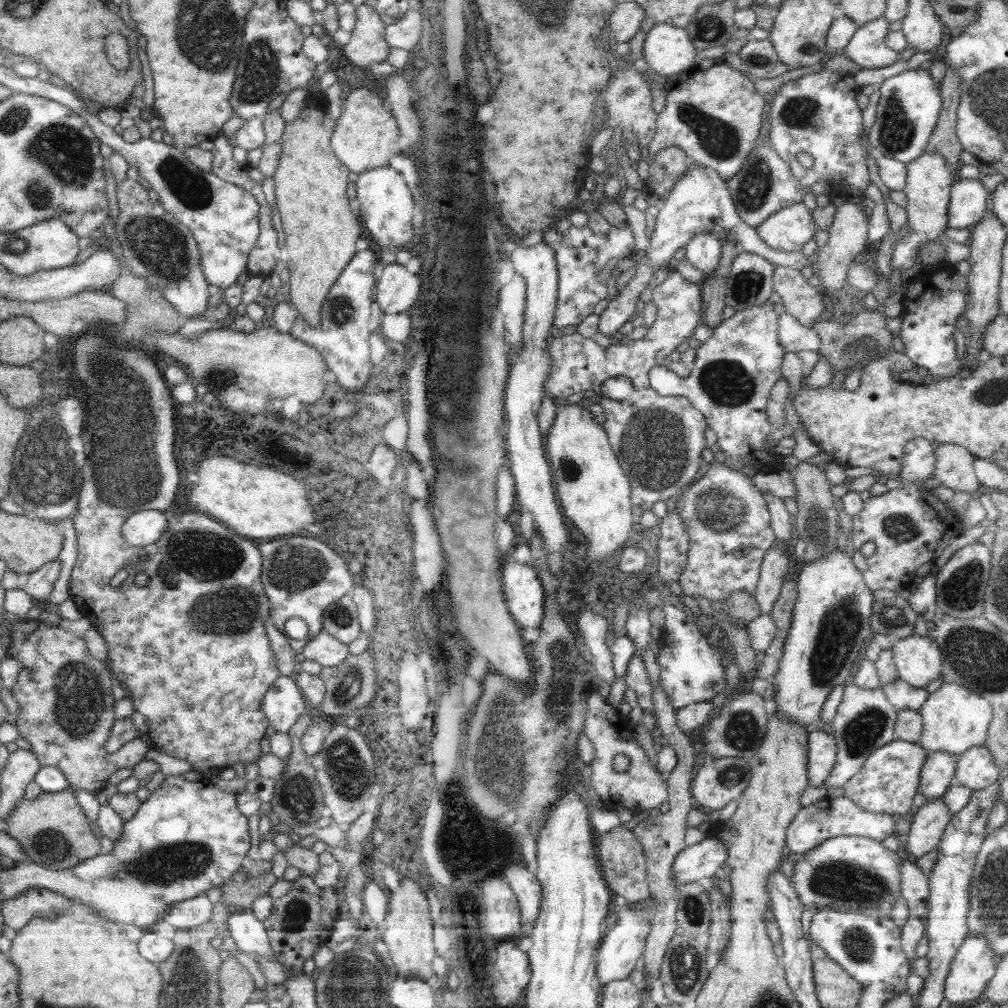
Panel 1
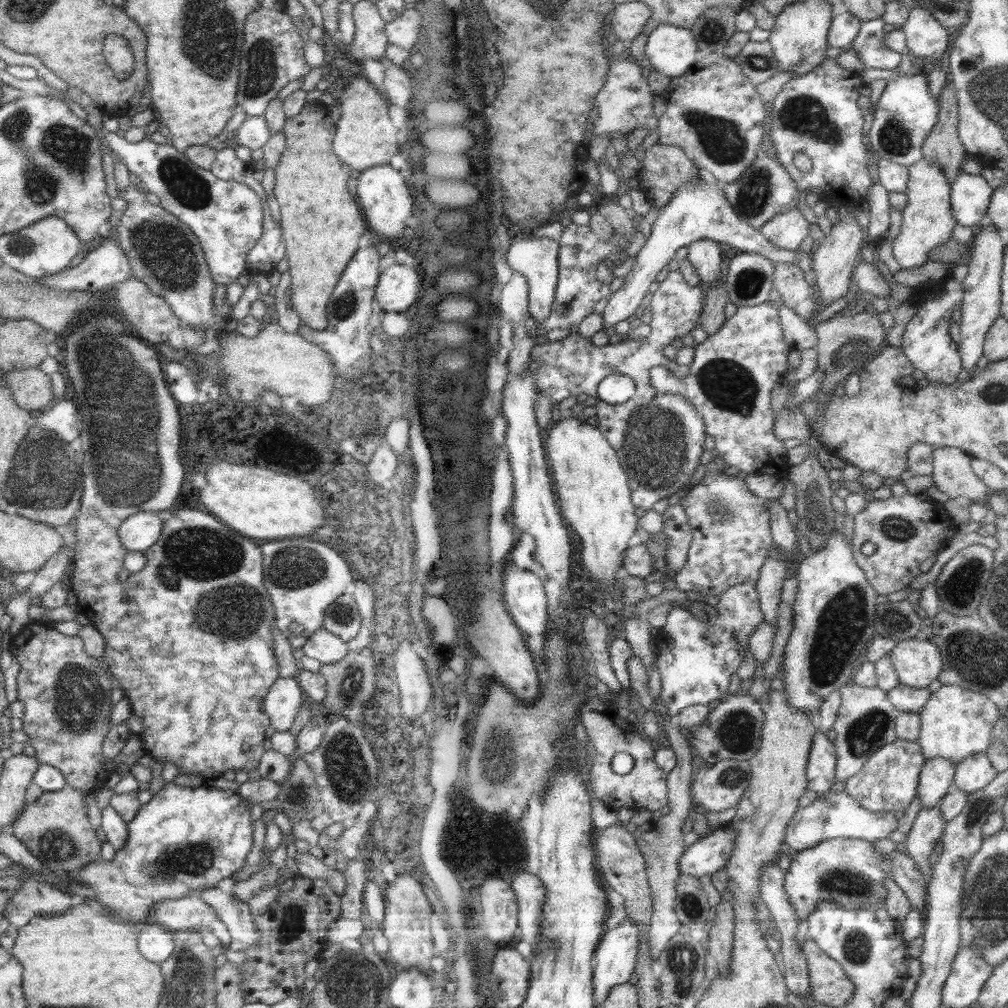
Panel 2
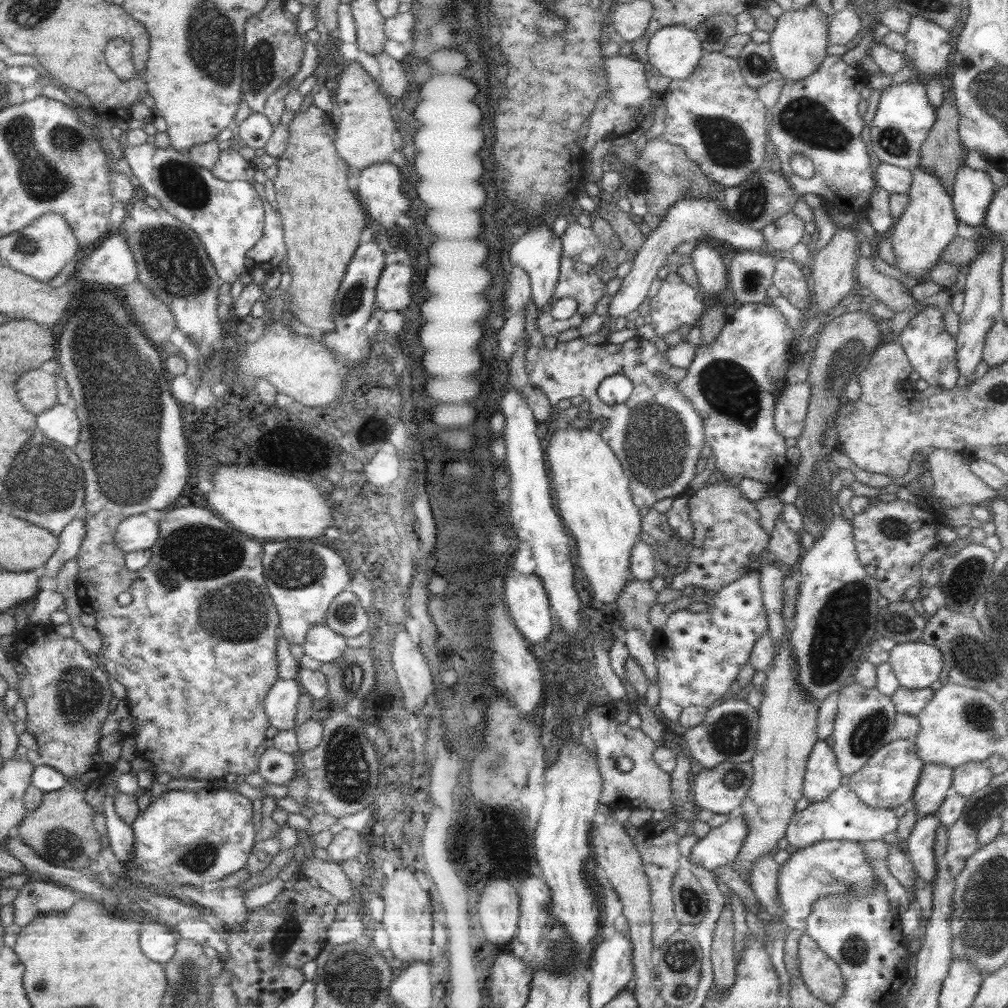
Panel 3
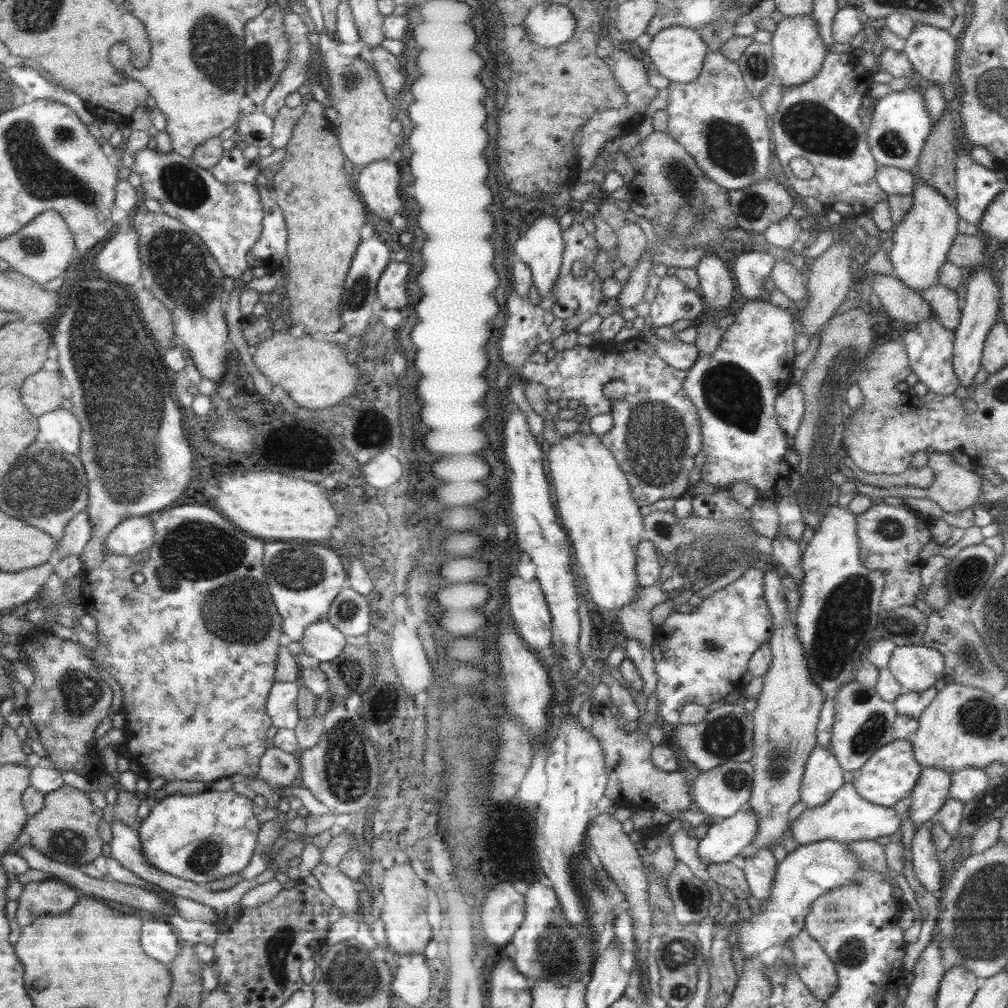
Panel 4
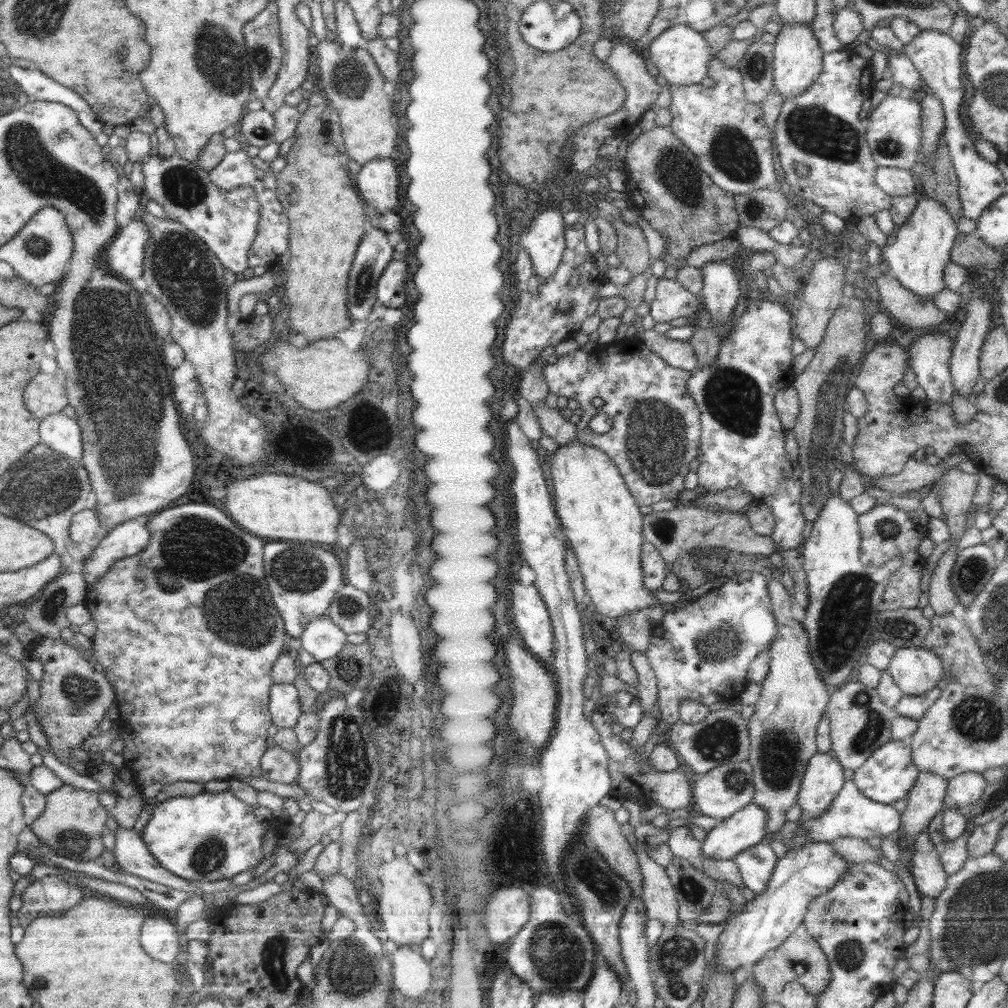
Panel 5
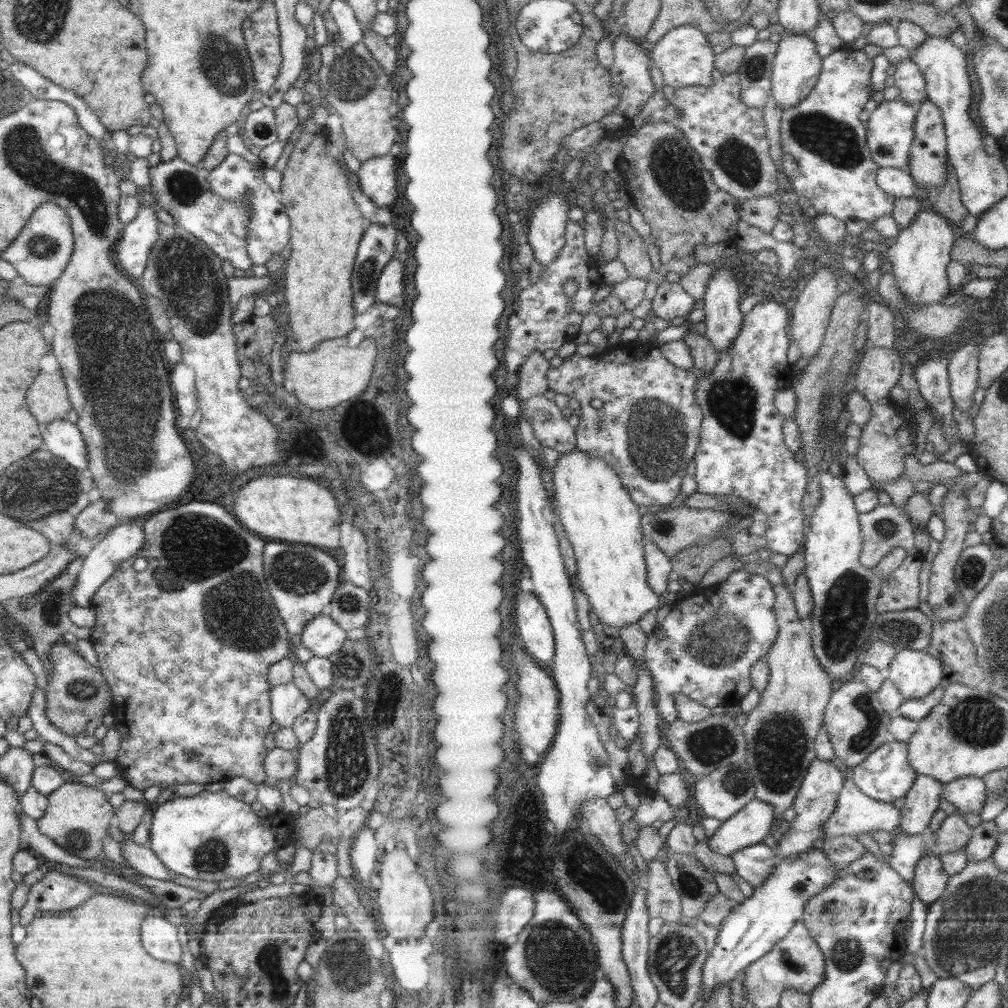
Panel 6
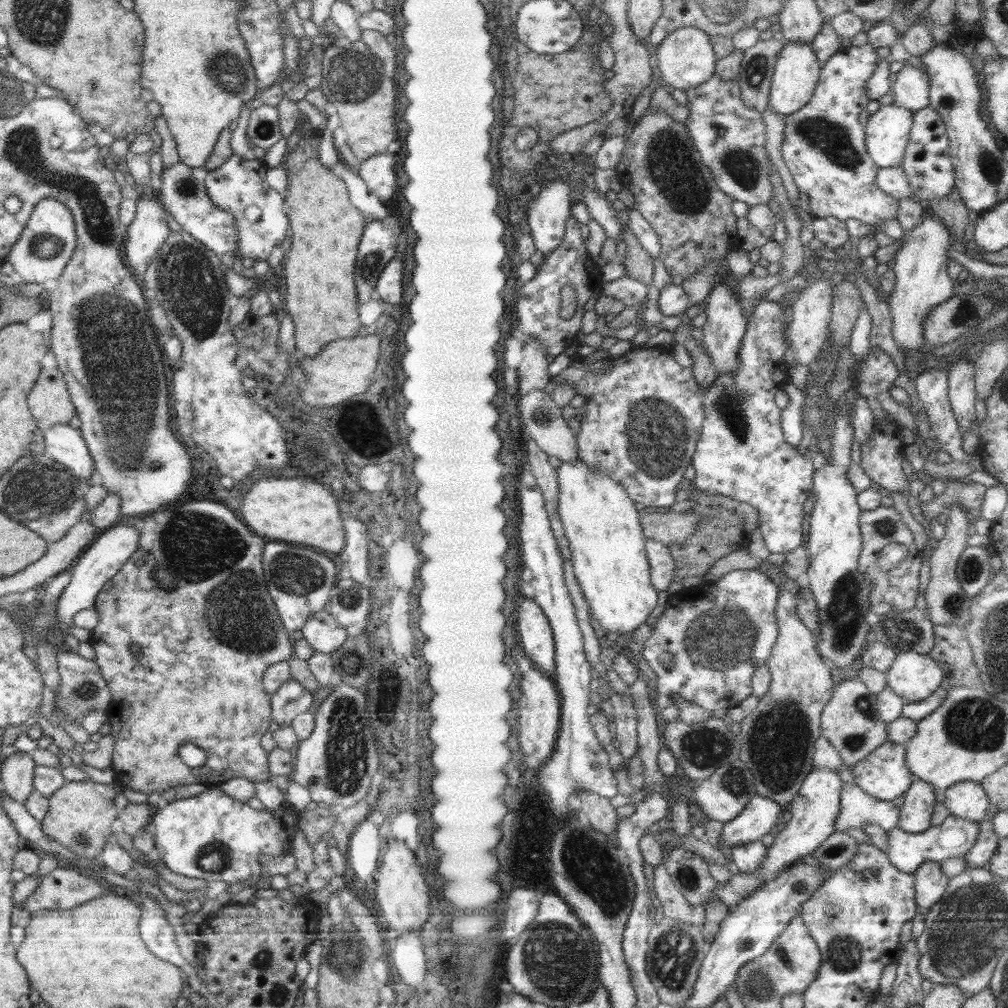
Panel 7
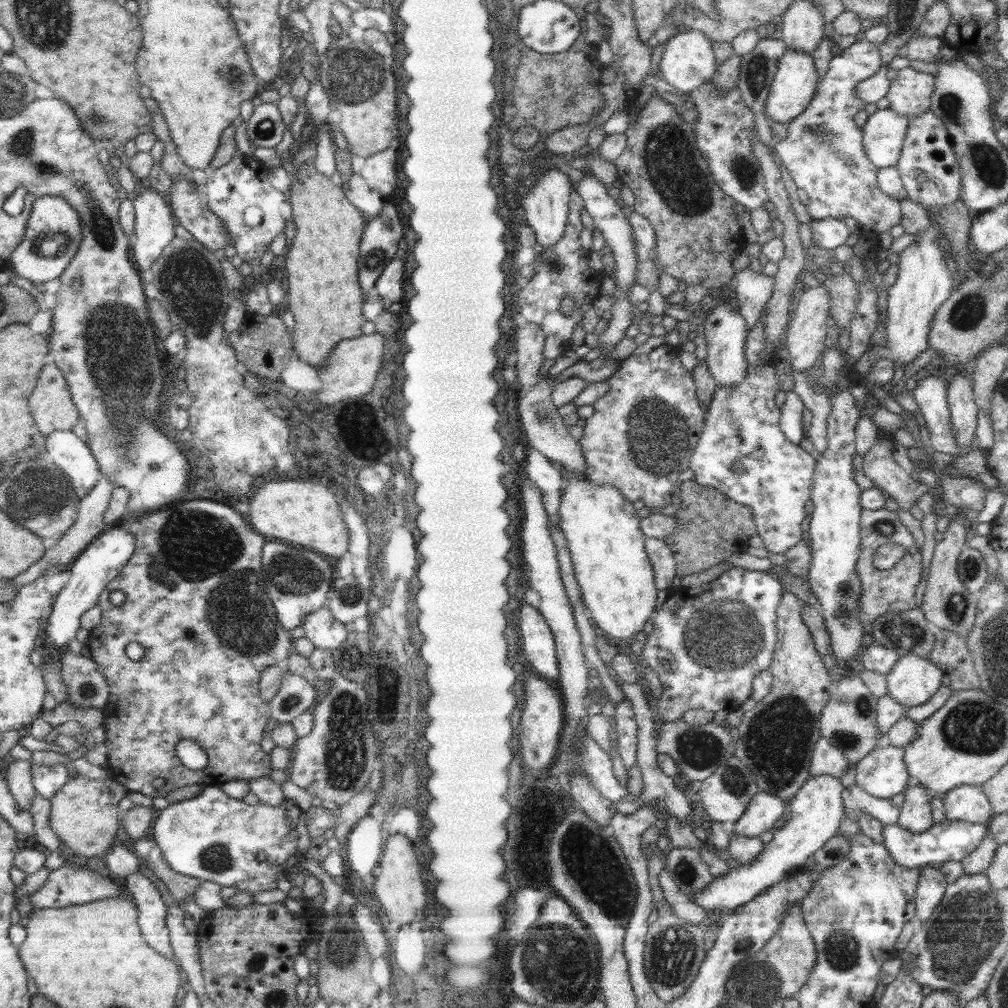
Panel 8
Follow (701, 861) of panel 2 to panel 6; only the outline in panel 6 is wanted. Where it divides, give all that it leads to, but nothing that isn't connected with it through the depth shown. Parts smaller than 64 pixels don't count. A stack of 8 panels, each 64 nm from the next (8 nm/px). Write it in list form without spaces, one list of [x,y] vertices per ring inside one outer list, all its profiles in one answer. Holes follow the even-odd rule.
[[[752,800],[748,804],[744,805],[734,817],[726,820],[717,829],[712,839],[709,840],[710,847],[723,856],[729,856],[742,848],[752,846],[754,844],[763,843],[764,838],[768,834],[775,833],[775,816],[774,806],[761,802],[760,800]]]

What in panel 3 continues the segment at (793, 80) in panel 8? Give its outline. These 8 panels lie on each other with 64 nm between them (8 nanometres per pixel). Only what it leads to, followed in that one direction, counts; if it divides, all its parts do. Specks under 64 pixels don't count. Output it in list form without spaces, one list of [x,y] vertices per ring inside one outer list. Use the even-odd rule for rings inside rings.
[[[812,2],[810,6],[794,12],[784,12],[777,18],[775,29],[770,32],[769,43],[778,72],[785,80],[802,80],[818,70],[828,52],[828,19]]]

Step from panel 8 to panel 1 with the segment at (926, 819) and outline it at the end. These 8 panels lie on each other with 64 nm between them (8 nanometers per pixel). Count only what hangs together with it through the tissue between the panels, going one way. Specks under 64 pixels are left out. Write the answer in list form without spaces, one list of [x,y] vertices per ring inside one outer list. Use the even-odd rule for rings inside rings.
[[[928,752],[920,773],[918,792],[927,802],[942,799],[955,781],[957,757],[946,752]]]

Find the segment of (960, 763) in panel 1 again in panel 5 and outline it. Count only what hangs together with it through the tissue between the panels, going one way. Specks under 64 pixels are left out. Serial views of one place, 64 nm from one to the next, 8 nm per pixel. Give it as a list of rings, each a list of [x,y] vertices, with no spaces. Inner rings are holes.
[[[964,772],[948,780],[946,787],[947,800],[958,808],[969,808],[976,805],[981,799],[987,782],[978,772]]]

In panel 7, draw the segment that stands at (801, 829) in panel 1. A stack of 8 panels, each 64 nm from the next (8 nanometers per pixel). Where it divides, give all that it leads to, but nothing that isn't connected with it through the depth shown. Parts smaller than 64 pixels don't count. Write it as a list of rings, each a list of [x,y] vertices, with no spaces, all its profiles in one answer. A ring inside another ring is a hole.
[[[843,783],[841,790],[841,812],[837,819],[837,831],[846,833],[848,829],[874,823],[884,831],[896,828],[900,809],[892,801],[877,800],[866,794],[856,783]]]

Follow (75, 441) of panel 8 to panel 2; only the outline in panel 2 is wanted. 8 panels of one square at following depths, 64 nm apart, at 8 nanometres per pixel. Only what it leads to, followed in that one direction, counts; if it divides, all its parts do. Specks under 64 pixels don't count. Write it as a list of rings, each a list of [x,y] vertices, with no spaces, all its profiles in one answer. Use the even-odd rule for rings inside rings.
[[[58,399],[58,404],[53,404],[37,418],[38,426],[44,430],[54,432],[62,442],[72,444],[78,438],[80,430],[80,413],[74,402],[64,402]]]

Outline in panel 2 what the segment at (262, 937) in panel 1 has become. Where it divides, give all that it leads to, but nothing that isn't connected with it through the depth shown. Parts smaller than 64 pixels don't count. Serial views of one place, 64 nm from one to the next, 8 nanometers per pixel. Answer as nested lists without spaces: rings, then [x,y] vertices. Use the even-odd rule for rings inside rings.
[[[216,887],[205,888],[192,894],[196,894],[208,906],[212,906],[218,918],[226,924],[231,936],[231,943],[228,946],[230,951],[245,951],[246,947],[258,943],[260,932],[252,922],[253,914],[246,901],[234,897],[232,893],[221,892]]]

